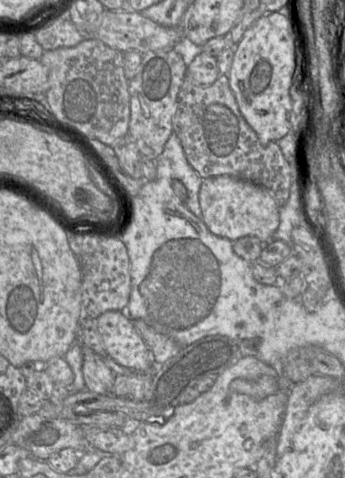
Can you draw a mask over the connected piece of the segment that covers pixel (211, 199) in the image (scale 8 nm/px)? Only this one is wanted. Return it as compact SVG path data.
M221 175L203 180L200 189L203 221L209 230L232 242L245 236L255 236L263 243L273 239L280 224L280 205L272 192L258 184Z

